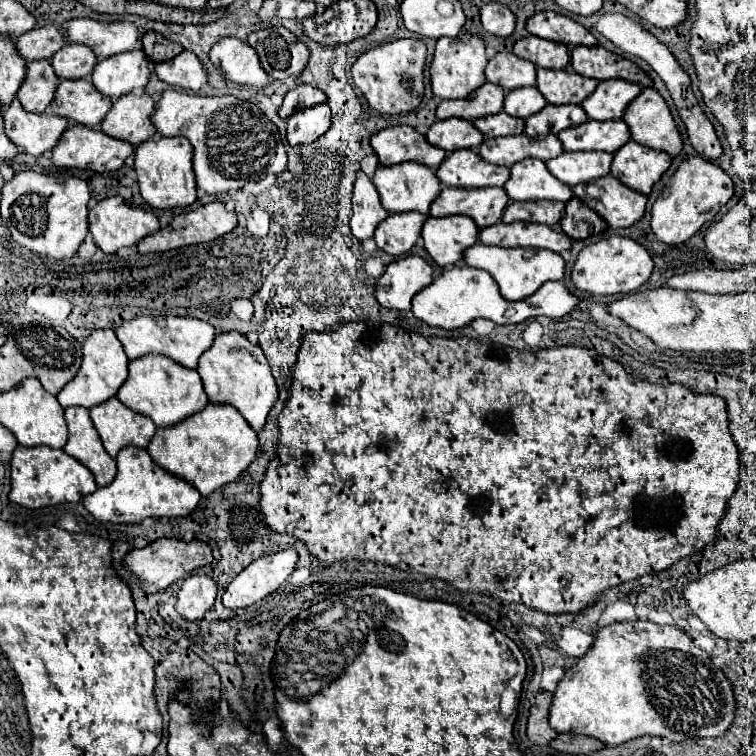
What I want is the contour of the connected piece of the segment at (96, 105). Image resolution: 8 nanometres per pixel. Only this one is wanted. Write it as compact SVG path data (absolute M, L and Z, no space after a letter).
M61 80L49 110L71 122L97 128L111 108L111 100L97 92L89 80Z

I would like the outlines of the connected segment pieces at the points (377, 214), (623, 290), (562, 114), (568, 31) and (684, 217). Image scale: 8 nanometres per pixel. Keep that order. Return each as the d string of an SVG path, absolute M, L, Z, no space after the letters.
M359 170L353 186L353 216L351 216L351 232L359 240L367 240L373 236L379 222L383 222L389 212L383 210L379 202L379 192L371 178Z
M613 236L613 244L609 240L601 240L601 242L585 246L577 254L571 280L579 290L595 294L595 296L629 294L647 282L647 278L651 276L651 270L653 270L653 260L641 244L637 244L631 238Z
M547 104L541 112L529 116L525 120L525 134L531 138L547 136L547 134L559 134L561 130L567 130L571 126L579 126L587 122L587 114L581 106L565 104L565 106L553 106Z
M539 12L527 20L527 30L533 36L563 42L567 46L597 46L597 38L585 30L575 20L555 14L555 12Z
M693 156L679 164L677 172L667 184L667 190L653 204L651 230L663 244L683 244L699 228L715 218L715 214L729 202L733 196L733 180L713 162Z

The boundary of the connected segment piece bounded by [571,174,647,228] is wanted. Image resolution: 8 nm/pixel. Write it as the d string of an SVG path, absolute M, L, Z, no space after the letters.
M611 174L589 184L577 184L571 190L575 198L581 198L581 202L595 210L611 228L629 228L639 222L647 204L645 194L627 188Z

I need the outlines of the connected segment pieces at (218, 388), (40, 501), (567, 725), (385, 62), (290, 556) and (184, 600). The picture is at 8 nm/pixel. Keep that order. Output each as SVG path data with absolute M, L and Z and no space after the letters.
M239 332L217 334L213 346L201 354L197 372L203 380L203 388L211 404L229 404L243 414L243 418L255 432L263 430L267 414L277 402L277 384L259 346L253 346Z
M17 446L13 452L9 500L23 508L33 510L33 508L57 506L63 502L79 502L81 498L85 498L95 490L97 484L93 474L63 450L55 450L49 446L37 446L37 448Z
M625 620L625 622L613 622L613 624L607 624L603 628L599 628L595 632L595 642L593 646L589 648L589 652L581 658L575 660L575 664L565 672L565 676L559 680L557 684L557 690L553 692L553 702L551 702L551 712L549 712L549 724L555 732L577 732L577 734L585 734L585 736L593 736L593 738L599 738L603 744L607 746L619 746L627 740L633 740L637 736L665 736L673 742L683 742L687 738L715 738L715 736L721 736L733 722L735 718L735 696L733 696L733 690L731 690L731 684L729 680L725 678L723 670L715 668L709 654L699 650L693 640L681 630L681 628L675 628L675 626L659 626L659 624L653 624L653 622L645 622L645 620Z
M417 38L395 40L381 44L365 54L353 64L351 76L353 84L363 92L369 106L381 114L411 112L419 106L423 98L423 66L427 58L427 46Z
M281 550L269 556L253 560L227 588L223 594L225 608L251 606L257 600L275 592L287 576L293 572L297 562L295 550Z
M189 576L185 578L177 594L177 612L187 620L201 620L207 610L213 608L217 596L217 582L211 576Z

